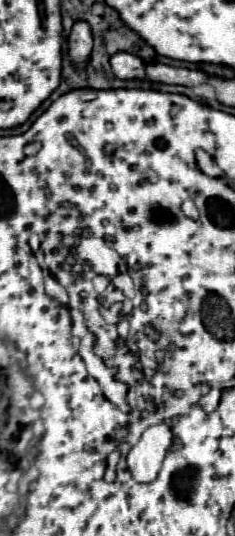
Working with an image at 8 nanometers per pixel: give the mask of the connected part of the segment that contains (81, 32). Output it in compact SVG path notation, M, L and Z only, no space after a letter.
M83 20L75 22L69 34L69 54L77 68L83 68L83 64L87 64L87 56L91 54L91 48L93 48L93 38L89 24Z

